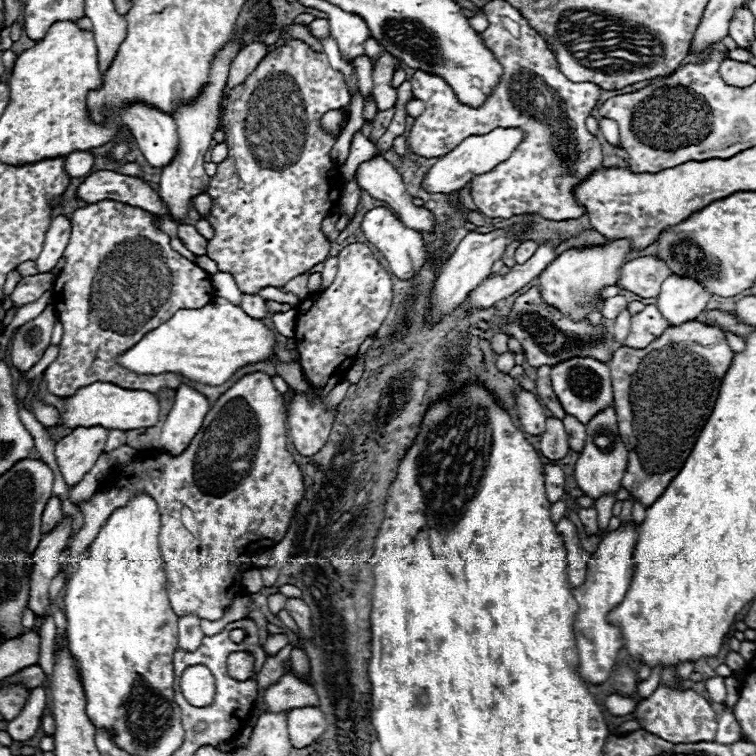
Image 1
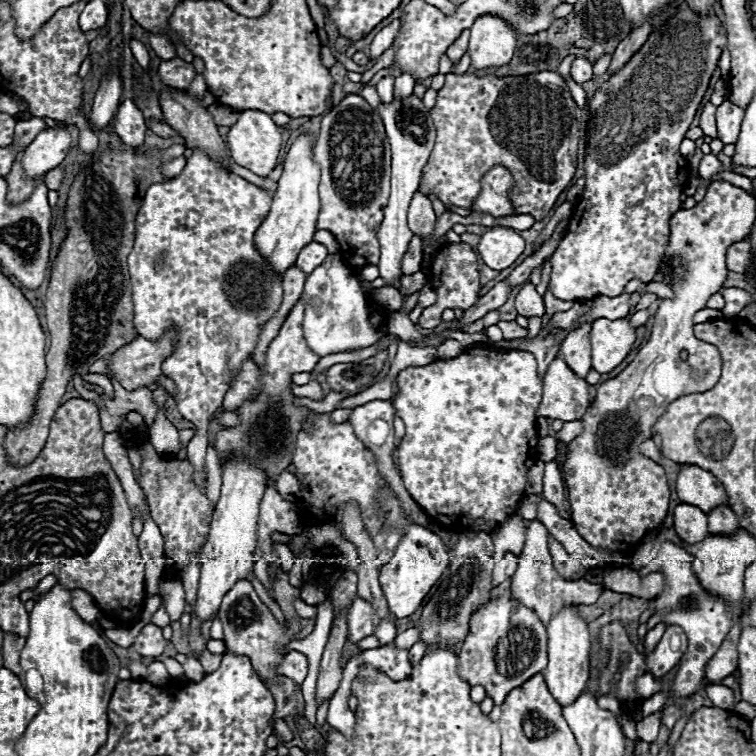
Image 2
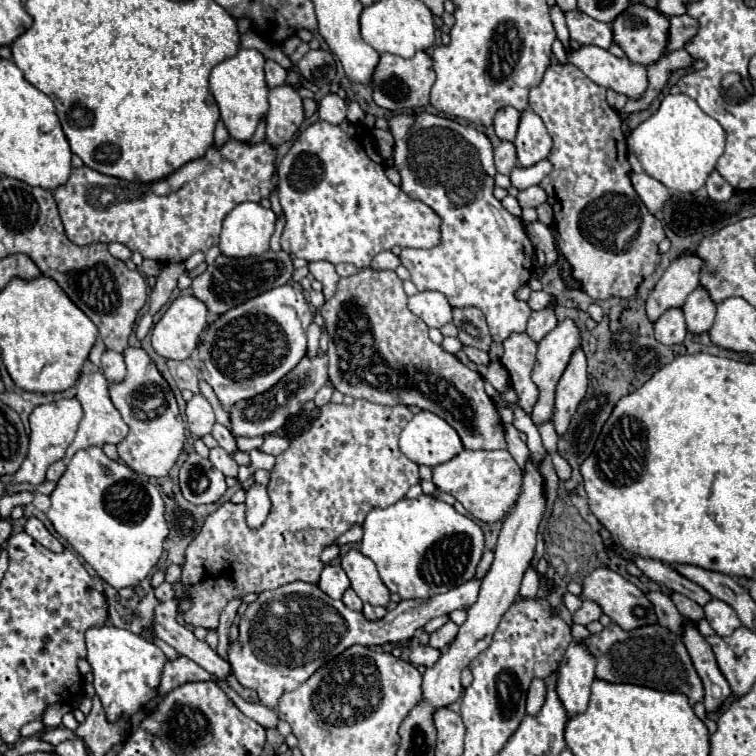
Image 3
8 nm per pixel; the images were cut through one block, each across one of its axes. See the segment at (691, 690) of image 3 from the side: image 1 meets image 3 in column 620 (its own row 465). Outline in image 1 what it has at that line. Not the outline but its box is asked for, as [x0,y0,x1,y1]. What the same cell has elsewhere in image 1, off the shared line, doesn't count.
[608,320,732,508]

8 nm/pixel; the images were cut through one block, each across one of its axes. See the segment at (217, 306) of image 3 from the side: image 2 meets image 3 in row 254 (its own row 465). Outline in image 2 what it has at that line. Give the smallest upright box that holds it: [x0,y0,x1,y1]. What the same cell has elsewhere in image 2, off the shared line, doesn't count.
[212,302,320,486]

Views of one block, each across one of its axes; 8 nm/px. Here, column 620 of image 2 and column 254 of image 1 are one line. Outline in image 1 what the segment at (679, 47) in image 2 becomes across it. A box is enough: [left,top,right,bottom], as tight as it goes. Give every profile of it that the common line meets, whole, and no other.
[204,40,350,294]

